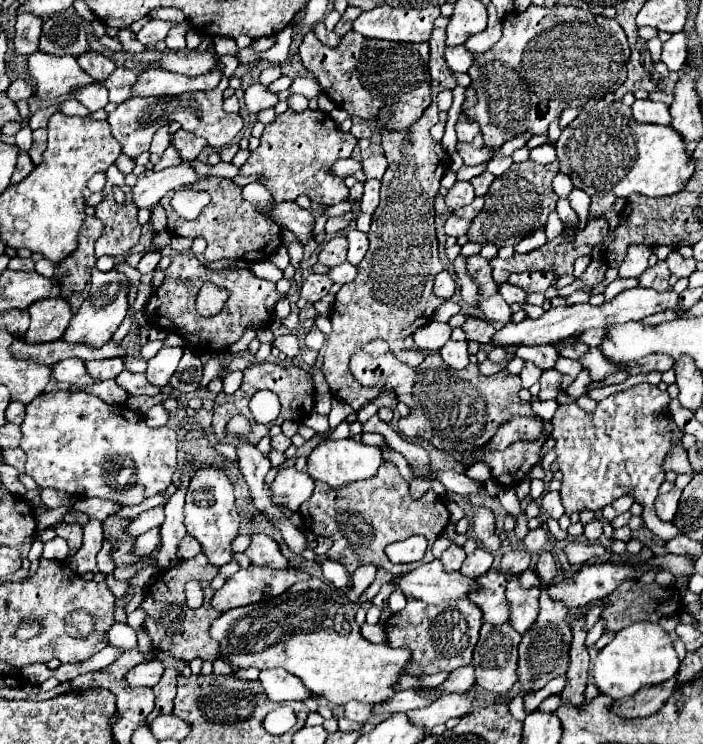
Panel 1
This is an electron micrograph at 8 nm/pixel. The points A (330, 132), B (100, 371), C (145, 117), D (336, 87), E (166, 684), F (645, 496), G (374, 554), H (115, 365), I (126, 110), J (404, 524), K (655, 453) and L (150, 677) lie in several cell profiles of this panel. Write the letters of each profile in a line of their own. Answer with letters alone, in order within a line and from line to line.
A
B H
C I
D
E
F K
G J
L

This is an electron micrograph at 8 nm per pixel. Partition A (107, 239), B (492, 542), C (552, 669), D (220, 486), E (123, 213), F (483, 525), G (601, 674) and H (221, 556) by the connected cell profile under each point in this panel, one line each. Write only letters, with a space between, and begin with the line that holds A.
A E
B F
C
D H
G

